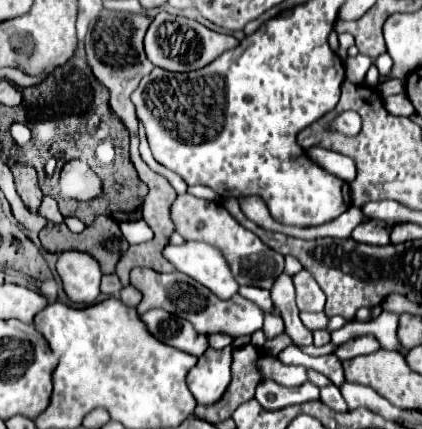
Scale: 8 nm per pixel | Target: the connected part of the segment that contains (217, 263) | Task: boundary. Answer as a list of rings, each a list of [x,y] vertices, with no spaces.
[[[185,242],[181,246],[169,244],[163,256],[175,264],[175,268],[199,284],[207,286],[221,300],[229,300],[239,292],[239,282],[231,276],[227,258],[219,248],[203,242]]]

